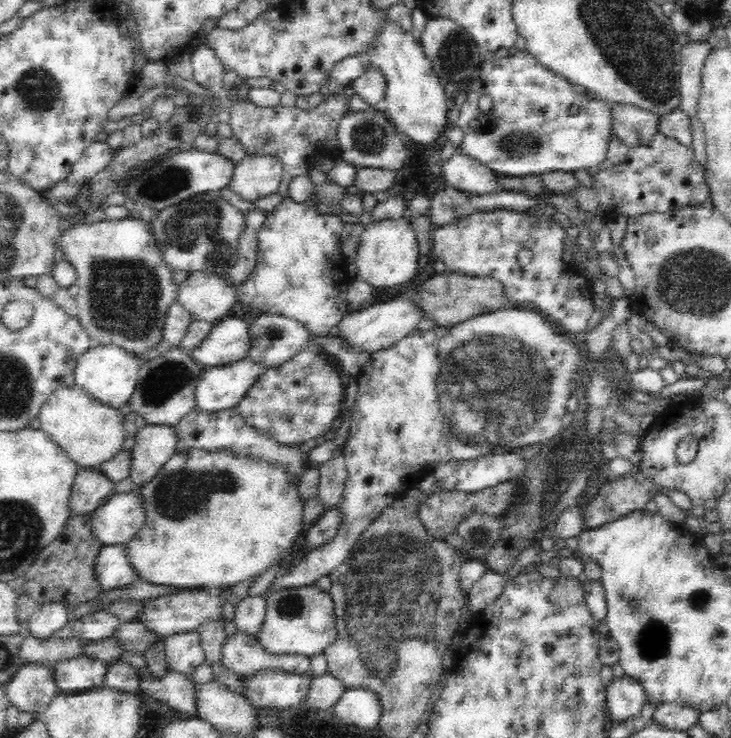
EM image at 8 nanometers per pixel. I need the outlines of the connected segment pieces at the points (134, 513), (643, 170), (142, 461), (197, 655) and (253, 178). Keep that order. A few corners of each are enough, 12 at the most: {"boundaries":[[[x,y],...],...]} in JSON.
{"boundaries":[[[134,492],[110,494],[88,514],[103,545],[126,542],[142,526]],[[654,130],[597,176],[632,216],[708,201],[691,145]],[[144,424],[130,434],[128,477],[136,486],[170,458],[172,425]],[[195,631],[164,641],[166,668],[192,679],[206,659]],[[275,153],[232,166],[229,187],[244,200],[274,193],[284,175]]]}

